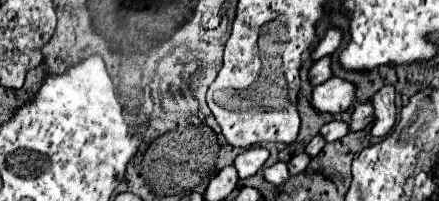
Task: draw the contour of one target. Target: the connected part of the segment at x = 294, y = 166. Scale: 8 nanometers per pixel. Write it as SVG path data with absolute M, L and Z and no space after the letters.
M307 153L295 155L295 157L289 161L289 171L291 171L291 175L297 175L297 173L305 171L305 167L309 165L309 161L311 161L311 157L309 157Z

